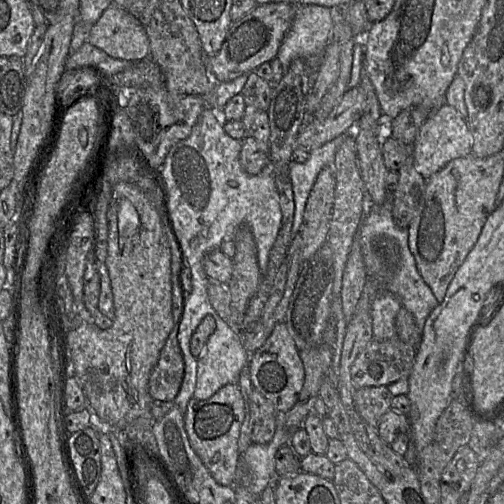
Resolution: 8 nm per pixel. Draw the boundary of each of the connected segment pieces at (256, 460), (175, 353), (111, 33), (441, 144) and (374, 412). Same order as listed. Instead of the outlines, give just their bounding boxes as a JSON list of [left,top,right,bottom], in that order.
[[241,414,296,497],[148,324,185,420],[87,1,150,62],[411,102,472,178],[355,386,393,428]]

